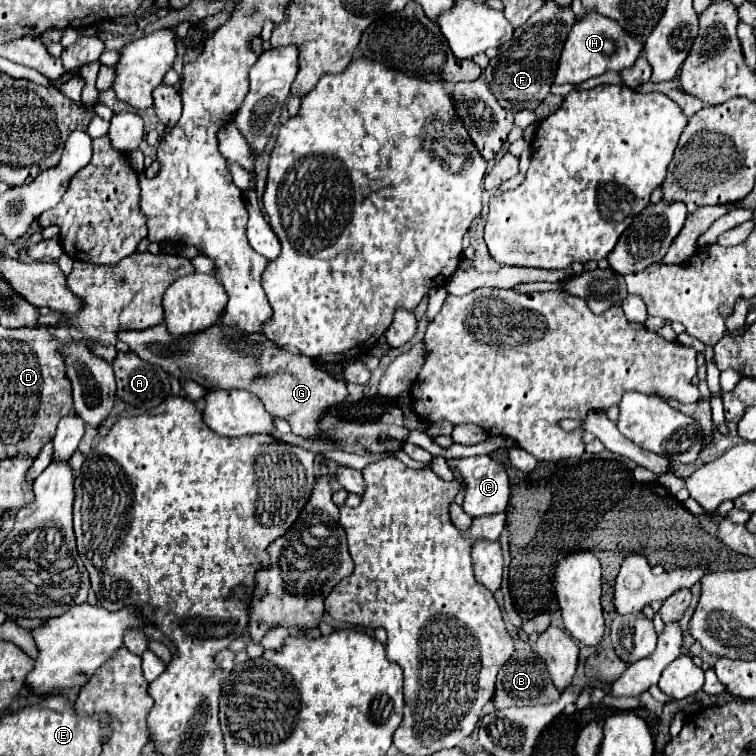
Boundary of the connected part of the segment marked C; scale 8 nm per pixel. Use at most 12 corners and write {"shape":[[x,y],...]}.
{"shape":[[489,455],[447,459],[467,483],[465,513],[505,511],[511,485]]}

